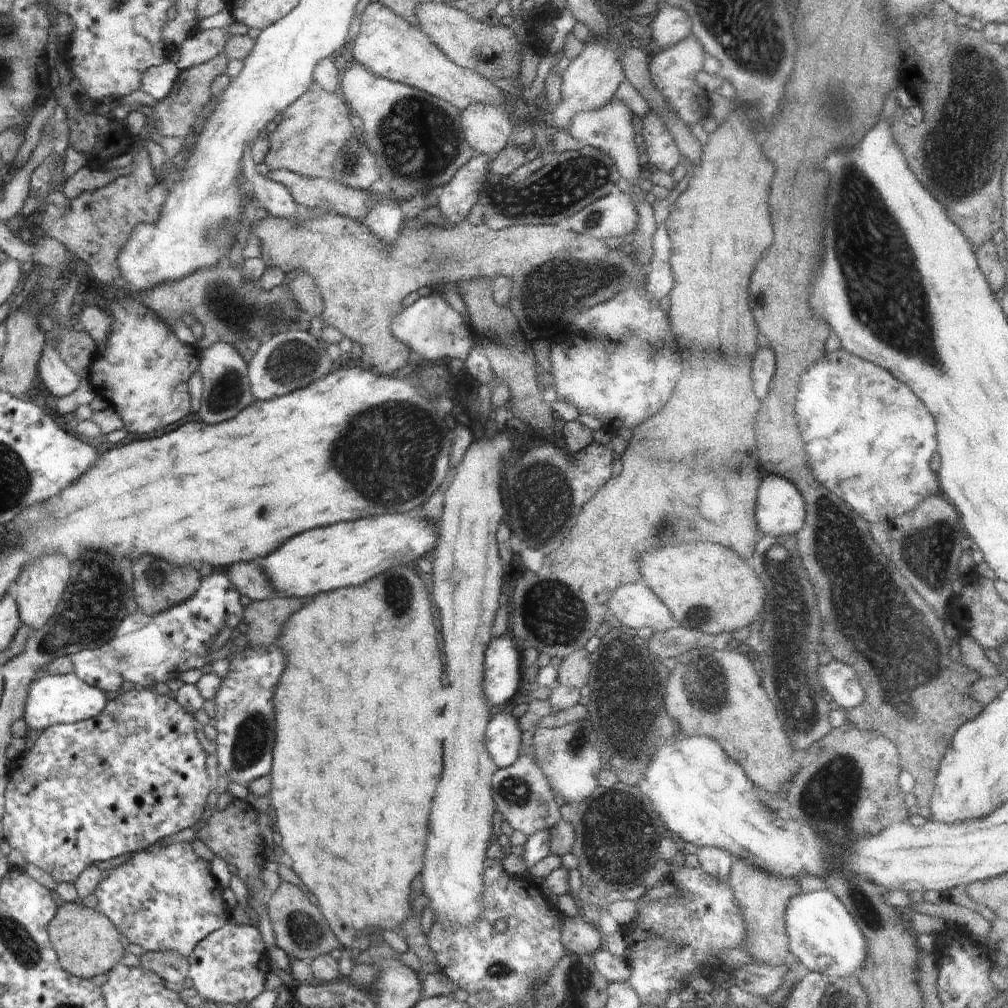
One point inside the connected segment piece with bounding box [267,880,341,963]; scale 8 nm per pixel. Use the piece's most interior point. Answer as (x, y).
(300, 929)

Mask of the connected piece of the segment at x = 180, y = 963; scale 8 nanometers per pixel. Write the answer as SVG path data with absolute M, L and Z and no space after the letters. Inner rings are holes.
M146 951L140 956L140 967L153 970L174 992L179 992L188 978L187 958L174 951Z

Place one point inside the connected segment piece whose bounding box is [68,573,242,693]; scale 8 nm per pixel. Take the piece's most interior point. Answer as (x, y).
(145, 649)

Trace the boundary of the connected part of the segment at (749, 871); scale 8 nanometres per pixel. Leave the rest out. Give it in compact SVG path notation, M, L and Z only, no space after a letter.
M733 859L733 865L727 878L737 910L745 924L745 939L741 950L745 951L759 965L782 967L790 957L789 938L785 929L785 910L792 897L801 893L794 879L780 879L758 871L743 860Z

